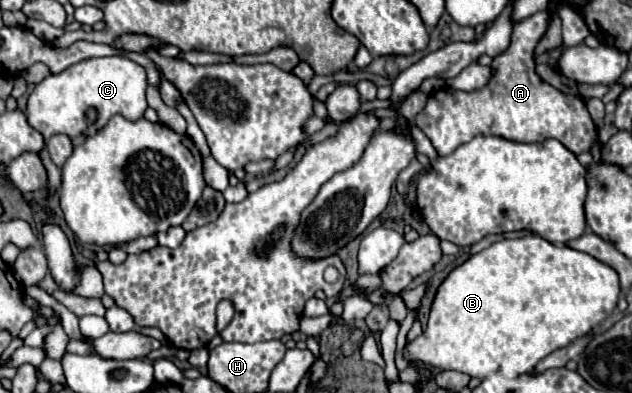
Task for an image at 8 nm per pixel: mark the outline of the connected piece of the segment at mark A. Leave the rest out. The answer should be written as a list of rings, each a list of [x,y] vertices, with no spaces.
[[[529,19],[513,27],[511,45],[503,55],[493,59],[493,77],[483,89],[465,93],[445,87],[427,99],[425,109],[415,117],[415,125],[431,139],[439,155],[451,155],[459,145],[471,141],[479,133],[519,143],[557,139],[577,155],[591,151],[597,141],[597,129],[585,101],[575,95],[561,93],[535,73],[535,63],[527,59],[527,33]]]

